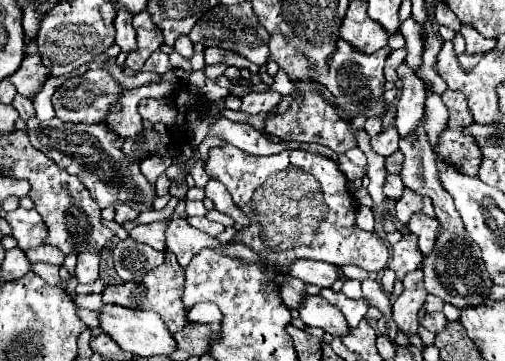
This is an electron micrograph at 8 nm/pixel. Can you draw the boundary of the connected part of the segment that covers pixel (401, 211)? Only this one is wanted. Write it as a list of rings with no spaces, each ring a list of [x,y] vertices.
[[[407,188],[407,190],[403,192],[403,196],[395,202],[395,216],[399,218],[401,224],[407,224],[409,218],[411,218],[411,214],[415,214],[415,212],[423,212],[423,214],[427,214],[429,218],[435,216],[433,204],[429,202],[429,198],[419,196],[417,192],[413,192],[413,190]]]

